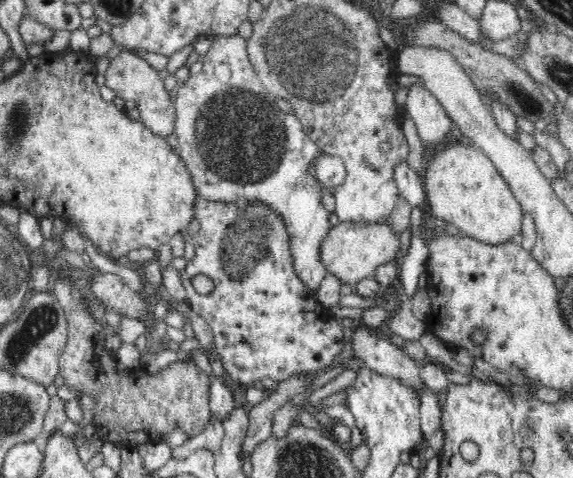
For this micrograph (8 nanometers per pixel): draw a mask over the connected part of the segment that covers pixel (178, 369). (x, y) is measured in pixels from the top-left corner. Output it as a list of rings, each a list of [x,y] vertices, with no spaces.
[[[60,277],[57,283],[54,283],[54,292],[52,292],[64,309],[69,326],[69,339],[64,353],[59,359],[59,371],[64,378],[64,385],[78,391],[77,403],[82,396],[96,398],[96,412],[92,425],[94,425],[98,437],[103,442],[110,442],[118,447],[138,447],[144,443],[159,440],[162,435],[171,433],[175,427],[182,429],[188,436],[195,436],[204,431],[205,425],[211,419],[209,397],[213,376],[208,375],[206,371],[186,359],[169,364],[154,374],[150,374],[142,366],[120,373],[116,368],[118,365],[115,353],[112,353],[112,350],[105,345],[107,337],[101,329],[101,321],[94,319],[94,315],[91,316],[85,312],[88,302],[81,297],[74,282],[73,277]]]

